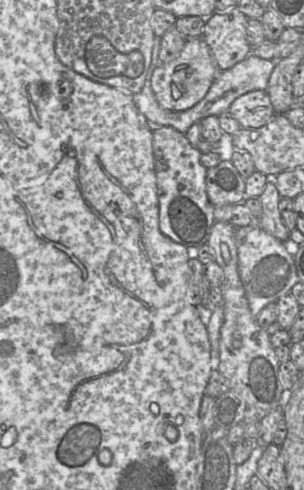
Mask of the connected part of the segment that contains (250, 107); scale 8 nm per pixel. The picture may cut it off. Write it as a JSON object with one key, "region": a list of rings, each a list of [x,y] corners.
{"region":[[[266,90],[241,95],[232,102],[229,111],[242,128],[262,127],[276,114]]]}

